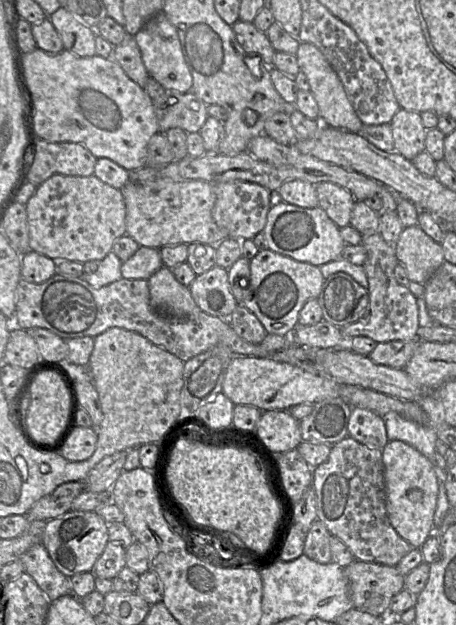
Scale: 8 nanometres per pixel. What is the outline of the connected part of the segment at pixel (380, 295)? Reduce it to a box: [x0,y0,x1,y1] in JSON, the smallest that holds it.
[342,231,419,343]

